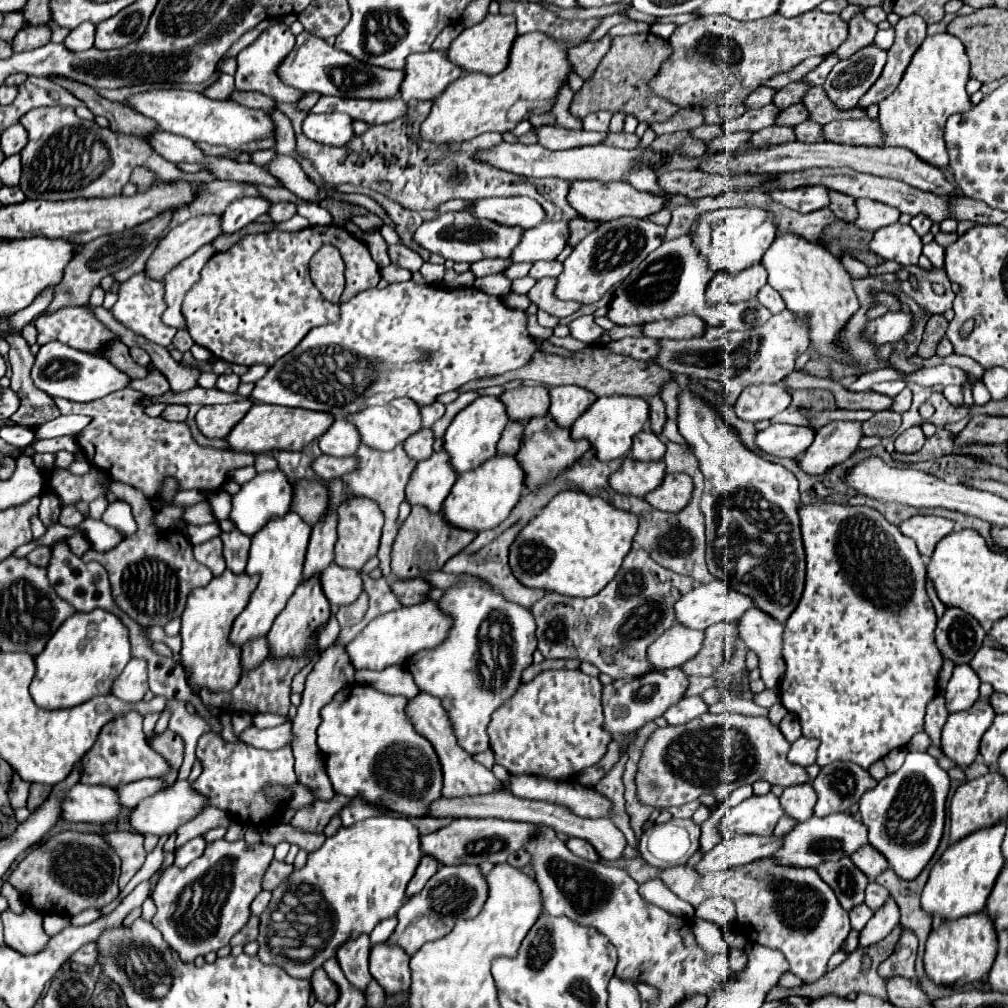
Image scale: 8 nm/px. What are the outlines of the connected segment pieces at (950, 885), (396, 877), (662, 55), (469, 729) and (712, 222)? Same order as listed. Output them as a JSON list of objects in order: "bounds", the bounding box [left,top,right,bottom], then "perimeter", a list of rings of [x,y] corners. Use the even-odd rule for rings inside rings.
[{"bounds":[922,822,1004,920],"perimeter":[[[1004,822],[996,828],[986,828],[984,832],[974,832],[962,842],[950,844],[940,860],[932,866],[928,882],[922,890],[922,910],[930,916],[940,916],[942,920],[958,920],[984,910],[986,898],[996,882],[1004,860],[1000,860],[1000,840],[1004,836]]]},{"bounds":[258,816,422,978],"perimeter":[[[380,816],[364,822],[356,822],[348,828],[340,828],[334,836],[326,838],[324,846],[316,852],[308,854],[308,862],[302,870],[294,870],[288,876],[288,882],[280,884],[272,894],[272,900],[268,908],[260,916],[260,952],[258,958],[264,964],[278,964],[284,966],[284,970],[290,976],[296,978],[310,978],[316,968],[324,964],[324,960],[332,958],[336,954],[336,948],[344,944],[346,940],[352,940],[360,934],[370,934],[374,926],[386,918],[394,918],[398,910],[404,904],[406,898],[406,886],[412,880],[420,860],[422,860],[422,848],[420,848],[420,832],[406,816]],[[286,884],[310,884],[320,890],[328,906],[336,914],[336,928],[326,942],[326,946],[316,952],[316,956],[308,962],[294,962],[282,954],[272,954],[268,946],[268,924],[270,914],[276,910],[278,902],[282,900],[286,892]]]},{"bounds":[570,32,678,124],"perimeter":[[[650,32],[614,37],[611,48],[594,70],[594,74],[584,80],[582,88],[574,94],[570,114],[582,120],[584,116],[598,110],[622,110],[626,114],[636,114],[638,120],[648,124],[668,120],[674,112],[678,112],[676,104],[672,106],[668,100],[658,98],[648,88],[648,80],[658,72],[658,66],[668,58],[668,52],[668,42]]]},{"bounds":[406,578,536,754],"perimeter":[[[468,578],[464,584],[452,586],[446,590],[446,594],[440,600],[440,608],[444,608],[448,614],[454,618],[454,628],[448,634],[448,640],[444,644],[436,646],[436,650],[424,650],[412,656],[406,662],[406,668],[414,676],[414,682],[420,690],[430,692],[432,696],[442,700],[442,708],[448,712],[452,730],[458,738],[458,744],[468,752],[468,754],[478,754],[490,748],[488,744],[488,724],[490,716],[496,708],[506,704],[516,690],[522,684],[522,672],[532,664],[532,654],[536,650],[536,624],[534,616],[530,610],[508,602],[502,594],[482,588],[478,580]],[[492,612],[502,612],[508,618],[508,624],[512,628],[512,670],[506,680],[506,684],[496,686],[496,684],[484,684],[478,668],[478,632],[484,620],[490,618]]]},{"bounds":[692,208,776,274],"perimeter":[[[718,208],[698,216],[692,226],[696,250],[706,258],[712,272],[738,274],[752,264],[758,264],[776,236],[776,222],[760,208]]]}]

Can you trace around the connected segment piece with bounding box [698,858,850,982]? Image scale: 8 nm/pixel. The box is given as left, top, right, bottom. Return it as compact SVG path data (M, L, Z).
M760 858L738 866L738 870L700 874L698 884L708 882L708 890L714 890L718 880L722 892L734 900L736 924L750 940L780 950L790 964L790 972L802 982L814 982L826 974L830 956L842 948L850 934L850 920L832 888L814 868L792 868L776 864L772 858Z

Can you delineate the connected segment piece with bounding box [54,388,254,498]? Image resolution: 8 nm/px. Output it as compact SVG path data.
M124 388L108 394L108 398L98 398L92 402L72 402L66 398L54 398L62 414L88 414L92 424L80 436L76 436L86 458L100 470L110 472L112 480L120 480L148 492L150 498L160 488L164 476L174 476L180 482L180 490L200 488L200 490L220 490L228 480L230 470L254 466L252 454L234 454L230 450L202 448L198 446L184 422L168 422L162 418L148 418L140 406L142 394Z

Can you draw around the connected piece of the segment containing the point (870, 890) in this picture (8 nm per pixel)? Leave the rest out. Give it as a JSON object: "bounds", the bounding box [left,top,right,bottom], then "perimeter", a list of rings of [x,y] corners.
{"bounds":[866,882,888,910],"perimeter":[[[868,882],[868,886],[866,886],[866,904],[872,908],[872,910],[876,910],[876,908],[880,908],[880,904],[884,904],[884,900],[888,898],[888,890],[884,888],[884,886],[880,886],[880,884],[876,884],[876,882]]]}

